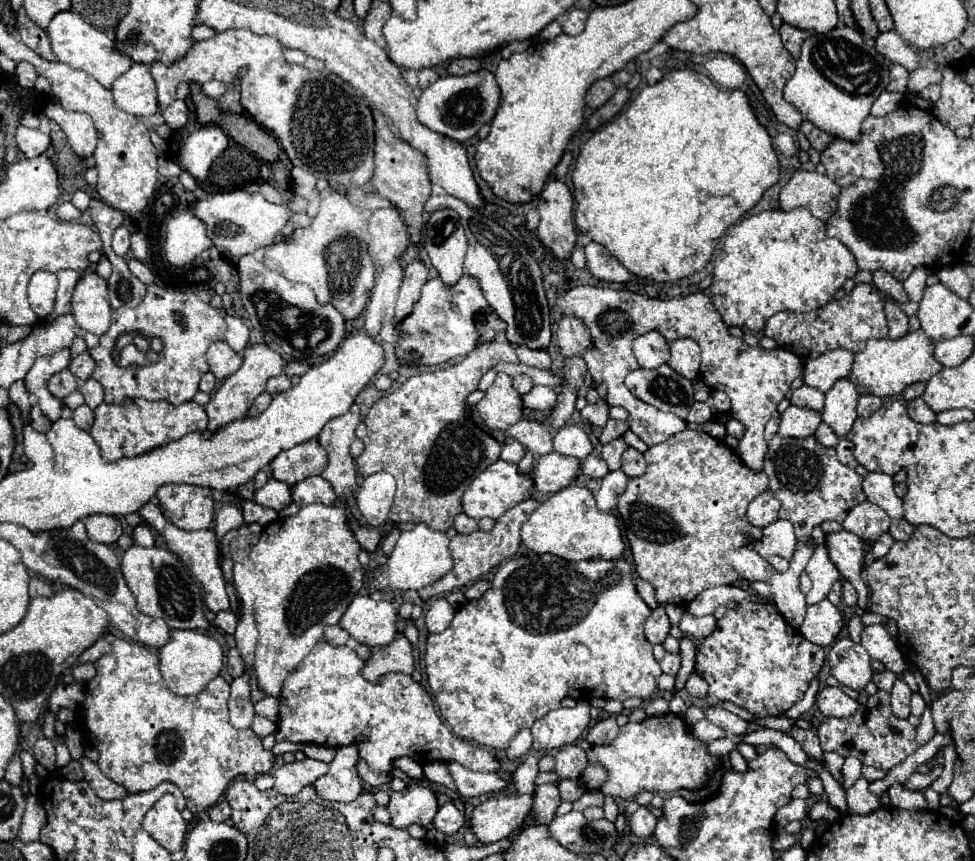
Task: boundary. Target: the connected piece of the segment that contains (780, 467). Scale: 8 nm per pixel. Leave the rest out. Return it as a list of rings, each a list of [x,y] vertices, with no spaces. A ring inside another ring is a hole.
[[[775,436],[769,442],[769,452],[765,456],[765,474],[769,474],[769,490],[781,500],[779,518],[793,524],[795,536],[809,538],[811,530],[825,520],[843,522],[847,512],[865,502],[867,496],[861,488],[863,476],[853,468],[841,464],[835,456],[835,448],[821,446],[815,436],[809,438],[783,438]]]

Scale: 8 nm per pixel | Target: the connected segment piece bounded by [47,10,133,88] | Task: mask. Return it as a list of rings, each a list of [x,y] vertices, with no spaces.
[[[65,10],[59,12],[57,16],[53,16],[49,28],[47,28],[47,36],[51,40],[51,48],[53,54],[57,56],[59,62],[69,64],[71,68],[83,70],[89,76],[93,76],[103,88],[111,88],[113,80],[117,76],[121,76],[123,72],[127,72],[131,68],[131,60],[129,56],[117,52],[115,42],[101,30],[95,30],[93,26],[89,26],[83,18],[79,18],[73,10]]]

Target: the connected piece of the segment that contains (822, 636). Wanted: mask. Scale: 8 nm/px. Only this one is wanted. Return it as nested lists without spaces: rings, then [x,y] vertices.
[[[821,600],[817,604],[807,606],[807,616],[799,628],[799,632],[811,640],[813,644],[819,646],[829,646],[833,644],[835,636],[843,628],[843,618],[841,612],[835,604],[829,600]]]

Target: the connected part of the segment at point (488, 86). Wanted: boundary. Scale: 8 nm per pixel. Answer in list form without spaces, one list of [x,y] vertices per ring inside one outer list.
[[[479,70],[465,76],[445,76],[423,90],[417,102],[417,120],[447,138],[465,142],[473,138],[481,124],[493,120],[499,106],[499,86],[489,70]]]

